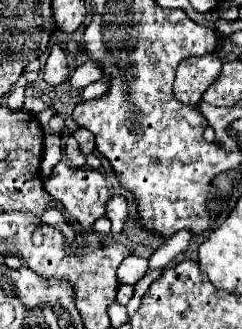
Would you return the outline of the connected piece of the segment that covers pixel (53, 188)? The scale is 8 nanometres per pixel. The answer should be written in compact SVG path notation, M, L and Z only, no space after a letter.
M64 162L56 164L52 174L44 178L44 188L50 192L52 198L60 200L68 216L74 220L74 226L80 230L90 230L94 222L104 216L106 202L112 198L104 176L94 168L70 168Z

